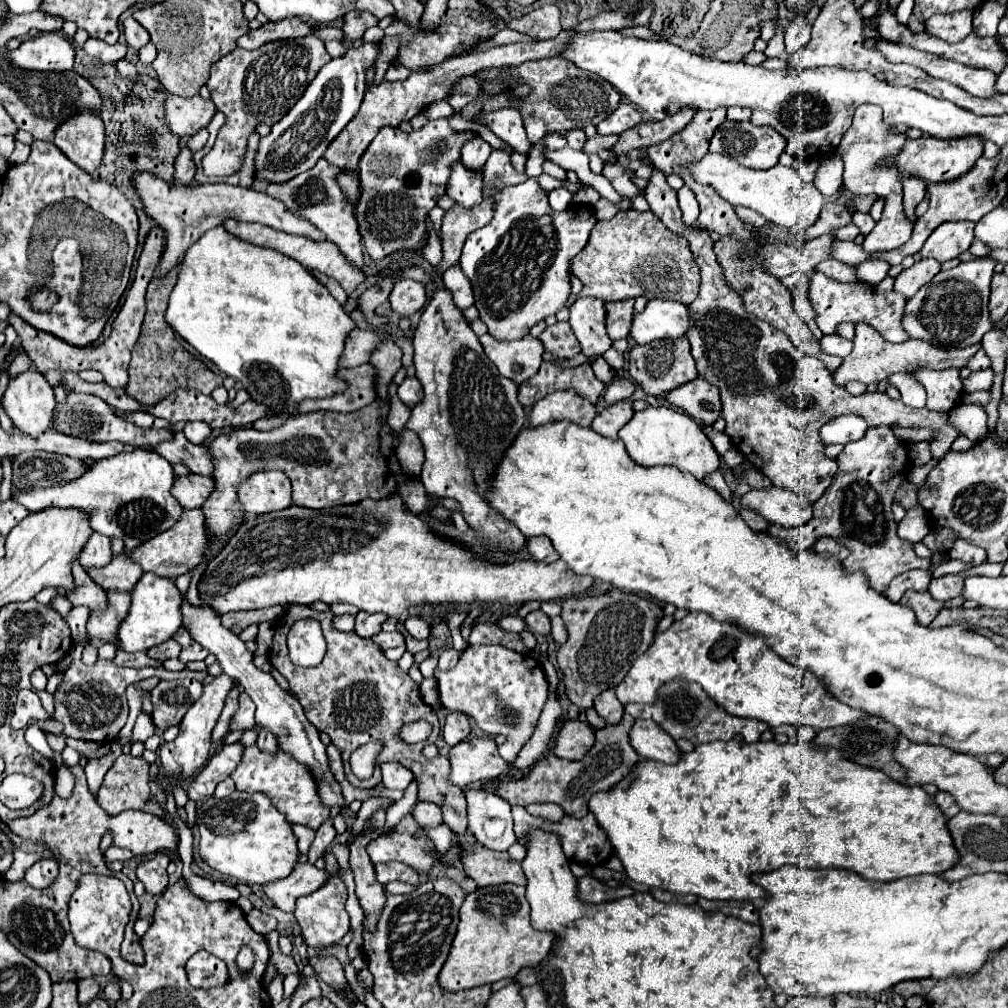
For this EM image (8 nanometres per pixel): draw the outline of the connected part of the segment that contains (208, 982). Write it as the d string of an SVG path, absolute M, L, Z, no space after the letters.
M198 951L192 955L192 959L186 963L188 981L192 987L198 989L212 989L212 987L224 987L228 977L226 963L222 959L210 955L208 951Z

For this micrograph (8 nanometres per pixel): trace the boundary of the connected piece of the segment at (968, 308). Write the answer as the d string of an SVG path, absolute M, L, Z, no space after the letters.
M984 257L960 263L950 271L938 273L914 297L906 301L902 327L908 331L910 337L934 343L942 349L970 347L980 343L984 333L992 329L990 311L986 307L992 273L994 273L994 261Z

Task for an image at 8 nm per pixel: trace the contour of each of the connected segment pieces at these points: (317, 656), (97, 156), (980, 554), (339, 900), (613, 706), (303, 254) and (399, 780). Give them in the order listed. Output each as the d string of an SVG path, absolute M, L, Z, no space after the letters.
M302 619L288 631L290 659L298 667L314 667L326 655L327 643L316 619Z
M82 111L70 117L54 133L54 145L80 169L98 177L98 167L106 153L104 123L98 113Z
M956 541L954 547L950 549L952 559L960 559L964 563L972 563L972 565L980 565L986 561L986 551L982 551L982 547L974 545L974 543L966 543L966 541Z
M326 853L324 855L326 859L326 871L330 873L330 881L320 887L318 891L314 891L314 895L306 895L306 897L300 897L296 901L296 921L302 929L302 937L304 937L304 943L308 947L314 947L314 949L328 949L328 947L334 947L350 929L350 921L348 921L348 913L344 909L344 903L346 903L346 897L348 897L348 891L346 891L346 885L344 881L336 875L336 869L338 869L338 863L336 863L336 857L332 853Z
M606 689L602 695L598 695L598 699L594 699L594 709L606 723L618 723L624 713L622 703L614 695L614 689Z
M226 219L224 229L226 229L228 233L232 233L234 237L242 239L242 241L256 243L258 247L276 249L276 251L280 251L280 253L284 253L284 255L296 259L298 263L302 263L306 269L316 269L316 271L320 271L322 275L336 279L348 295L352 295L352 291L356 291L358 285L366 279L364 269L354 267L354 265L338 251L338 247L334 247L334 243L330 243L328 239L324 239L322 243L314 243L314 239L304 239L304 237L300 237L300 235L290 235L290 233L284 233L284 231L276 231L276 229L266 227L266 225L262 225L262 223L260 223L260 225L258 225L258 223L242 223L242 221L236 221L236 219Z
M382 763L380 769L382 769L382 783L388 789L404 791L412 783L412 779L414 779L412 771L402 767L400 763Z

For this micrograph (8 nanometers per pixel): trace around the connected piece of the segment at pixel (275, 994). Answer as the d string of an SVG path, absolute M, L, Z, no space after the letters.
M276 977L270 987L268 987L268 995L272 999L272 1003L278 1003L284 999L284 989L282 989L282 977Z

